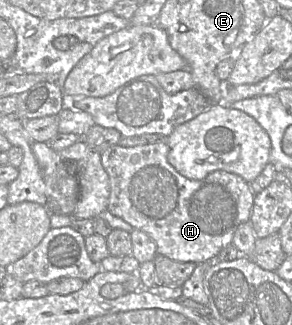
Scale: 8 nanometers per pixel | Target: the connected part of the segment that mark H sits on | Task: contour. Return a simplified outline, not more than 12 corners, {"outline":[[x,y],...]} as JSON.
{"outline":[[165,140],[101,161],[107,210],[157,254],[216,261],[255,194],[223,170],[199,180]]}

